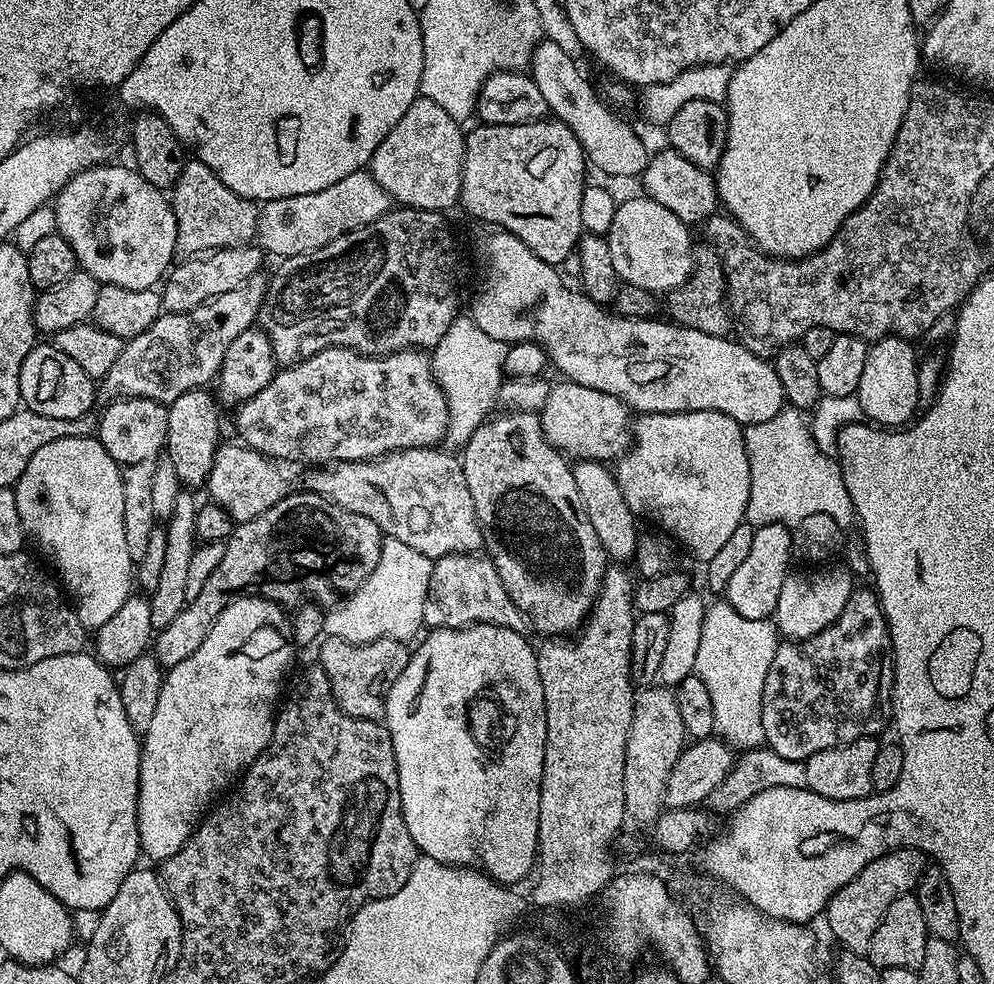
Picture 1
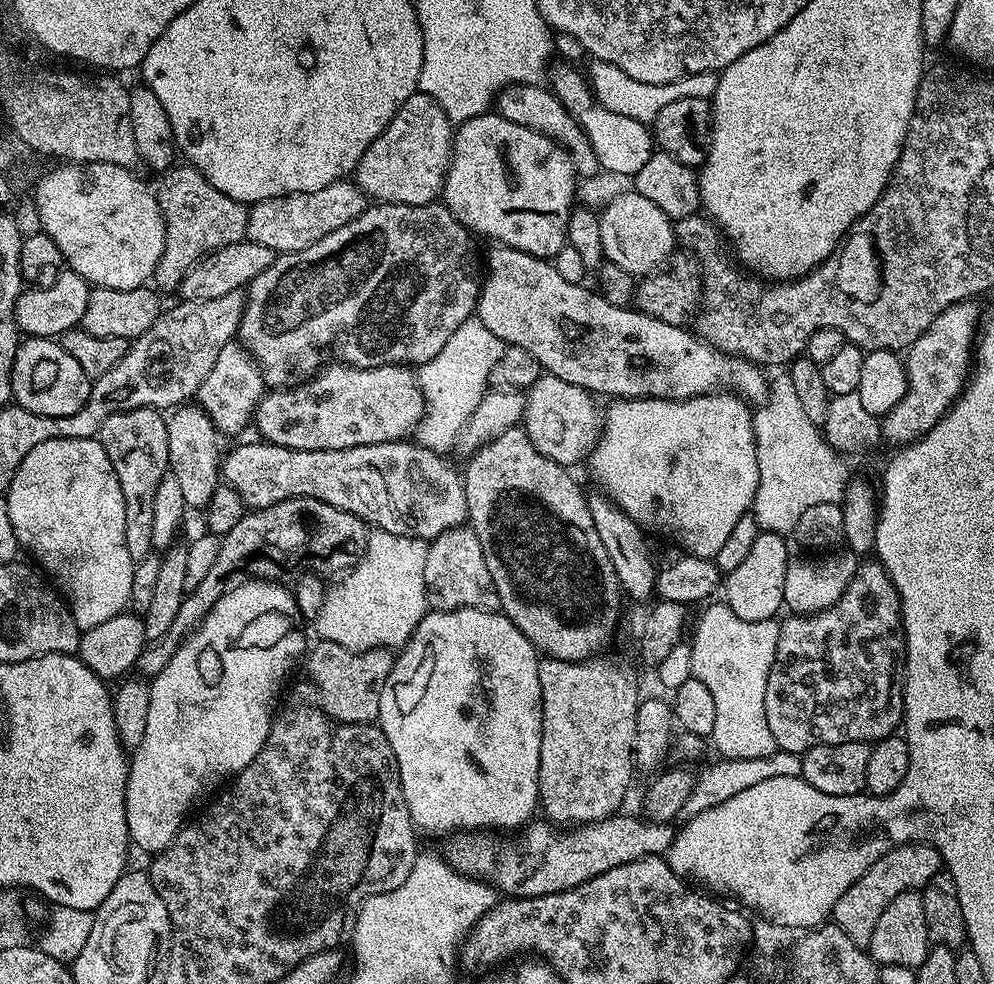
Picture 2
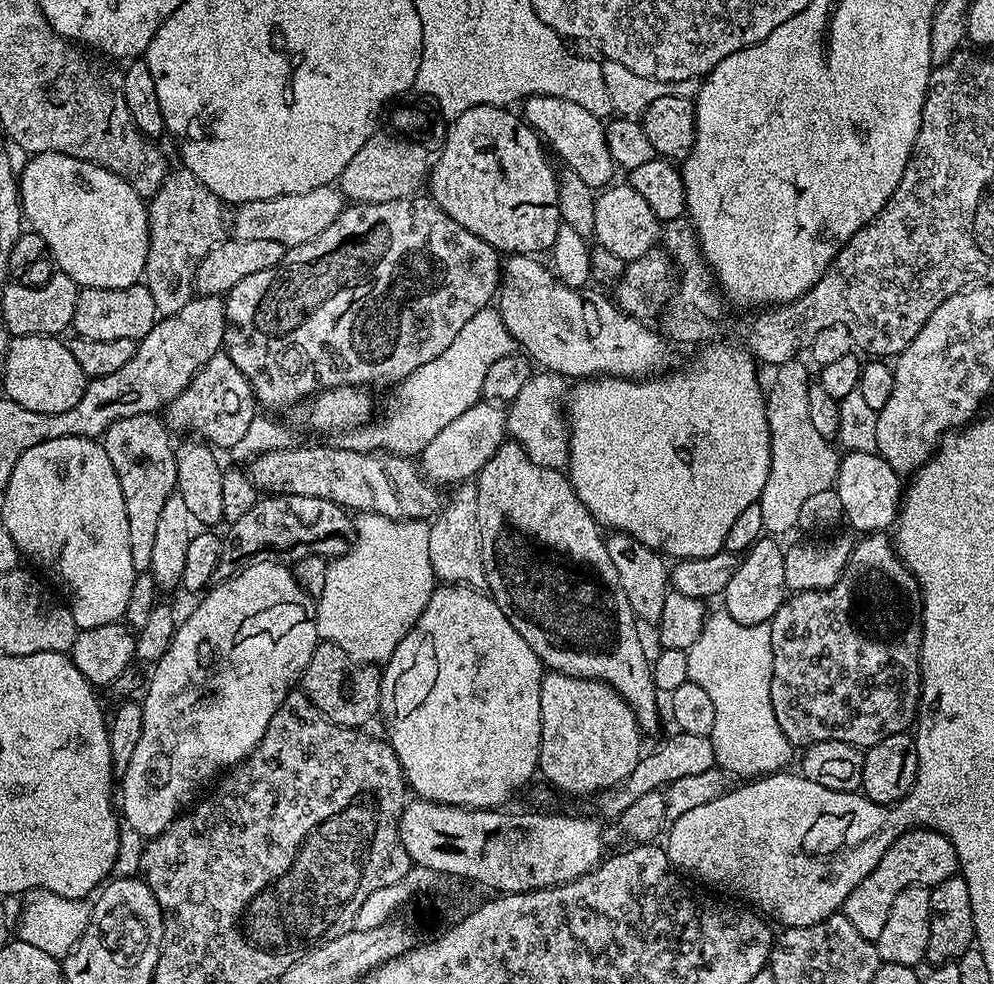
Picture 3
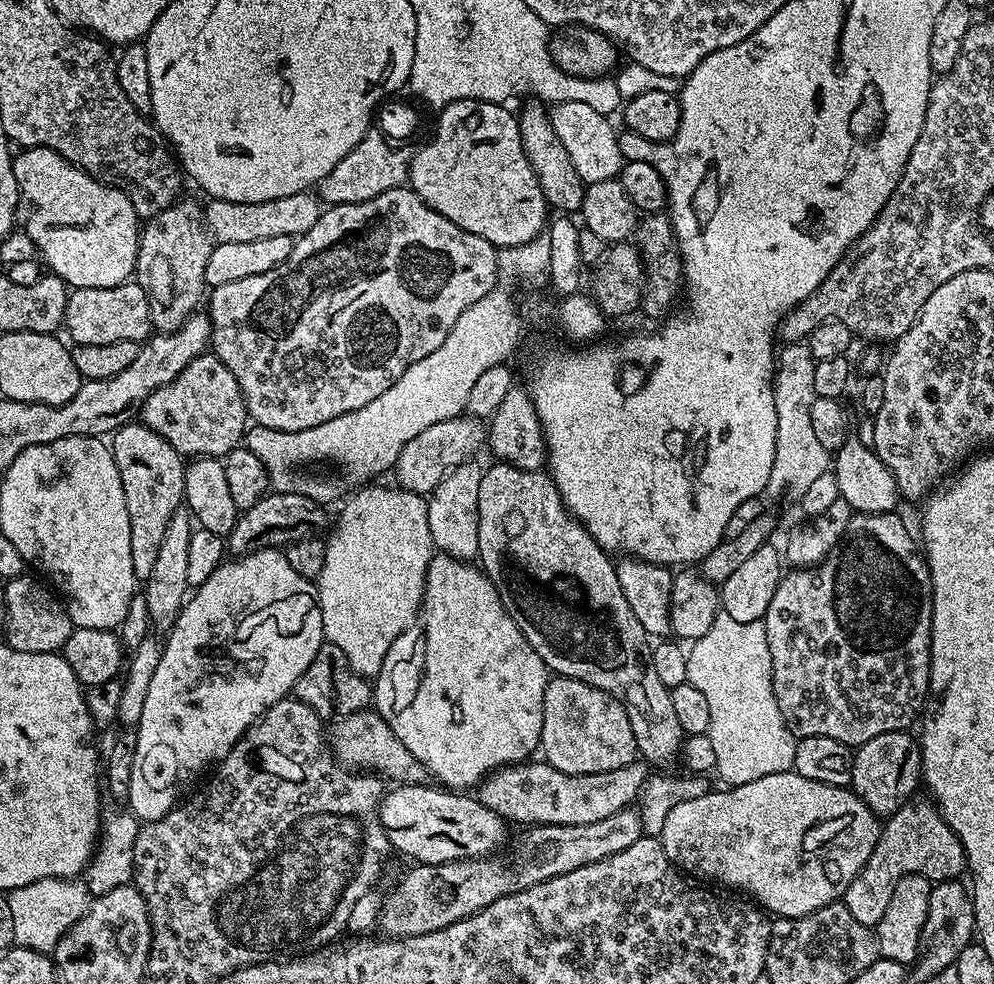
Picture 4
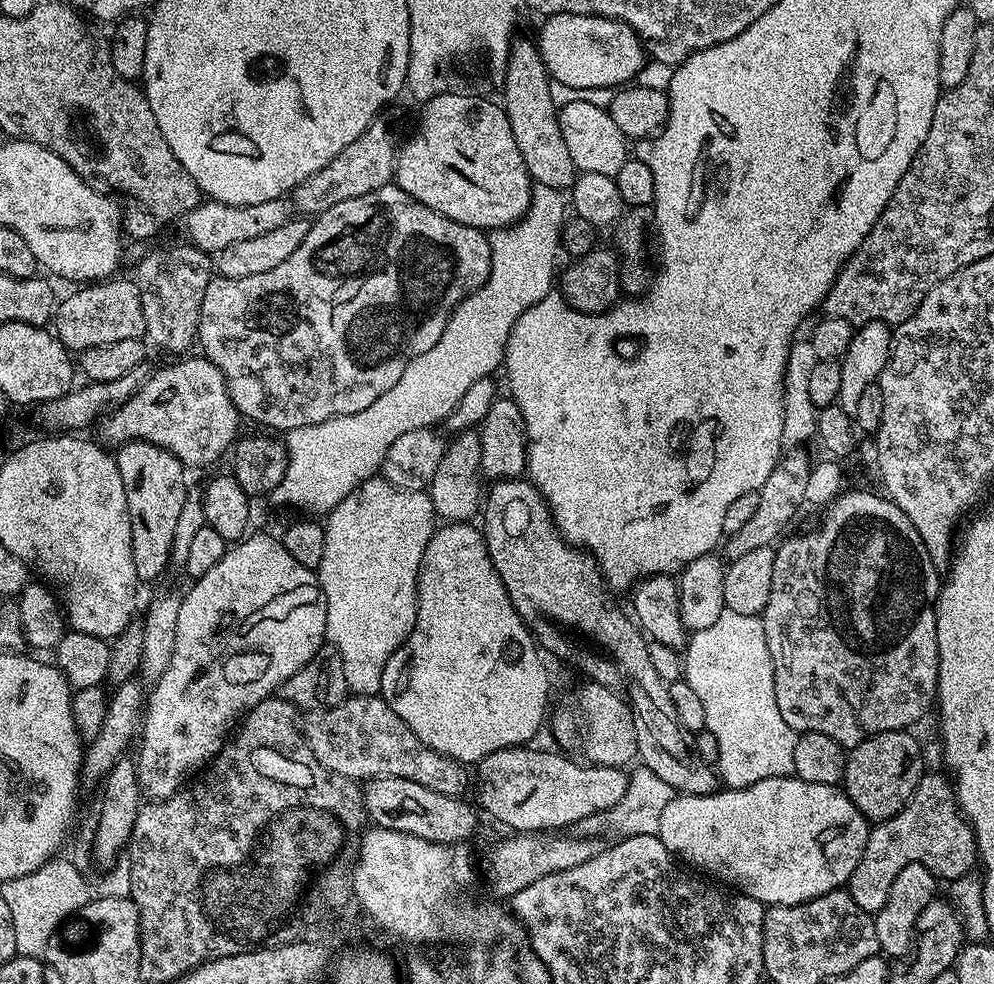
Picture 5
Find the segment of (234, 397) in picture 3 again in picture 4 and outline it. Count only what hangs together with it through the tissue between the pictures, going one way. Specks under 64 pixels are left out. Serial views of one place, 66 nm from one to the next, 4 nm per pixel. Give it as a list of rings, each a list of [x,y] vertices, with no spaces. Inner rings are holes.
[[[205,354],[194,358],[174,382],[154,390],[154,394],[146,398],[142,423],[154,430],[154,434],[162,434],[162,438],[185,458],[223,458],[245,439],[250,417],[234,374],[226,370],[215,354]]]

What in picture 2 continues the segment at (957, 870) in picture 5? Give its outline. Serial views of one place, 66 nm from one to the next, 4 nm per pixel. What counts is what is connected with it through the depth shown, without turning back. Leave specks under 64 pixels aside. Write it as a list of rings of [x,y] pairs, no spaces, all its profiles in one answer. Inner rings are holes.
[[[928,844],[898,846],[878,858],[878,862],[874,862],[874,866],[870,866],[870,870],[866,870],[866,874],[862,874],[862,878],[858,878],[858,882],[854,882],[854,886],[850,886],[850,890],[846,890],[842,898],[838,898],[831,919],[854,942],[867,946],[870,934],[874,934],[874,926],[878,926],[878,918],[882,918],[882,910],[886,910],[886,906],[890,906],[890,902],[898,898],[898,894],[923,889],[930,878],[934,878],[934,874],[941,870],[942,861],[936,848],[931,848]]]

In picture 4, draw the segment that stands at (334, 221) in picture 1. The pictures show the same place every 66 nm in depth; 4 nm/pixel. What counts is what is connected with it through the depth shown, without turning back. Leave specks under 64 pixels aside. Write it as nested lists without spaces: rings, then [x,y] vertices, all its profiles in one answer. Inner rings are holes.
[[[311,191],[274,198],[270,202],[226,202],[209,199],[203,205],[204,226],[218,244],[226,242],[254,242],[261,238],[299,238],[318,222],[322,204]]]

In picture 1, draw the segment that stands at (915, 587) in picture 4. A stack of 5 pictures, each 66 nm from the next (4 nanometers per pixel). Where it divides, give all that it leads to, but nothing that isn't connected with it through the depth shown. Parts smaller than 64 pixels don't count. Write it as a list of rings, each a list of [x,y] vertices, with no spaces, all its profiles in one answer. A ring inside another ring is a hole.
[[[853,591],[852,597],[846,602],[846,610],[826,630],[814,634],[808,640],[777,643],[774,662],[770,662],[770,674],[766,674],[766,686],[762,686],[762,730],[764,731],[764,744],[774,750],[774,754],[782,754],[782,758],[809,760],[818,750],[830,750],[843,744],[854,742],[863,736],[879,737],[884,727],[892,724],[892,687],[894,686],[894,670],[892,669],[892,639],[888,629],[888,619],[884,617],[884,608],[875,591]]]

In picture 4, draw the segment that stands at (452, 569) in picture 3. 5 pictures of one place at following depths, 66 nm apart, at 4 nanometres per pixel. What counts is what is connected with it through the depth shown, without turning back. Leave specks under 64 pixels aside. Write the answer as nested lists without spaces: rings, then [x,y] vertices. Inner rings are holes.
[[[476,462],[460,464],[438,482],[436,489],[427,497],[428,521],[433,545],[441,553],[457,558],[472,558],[480,551],[478,546],[478,489],[482,486],[485,469]]]

